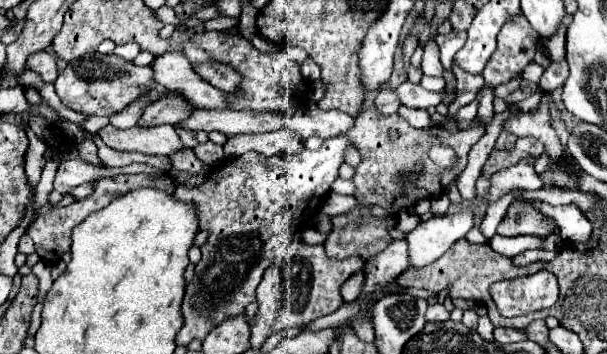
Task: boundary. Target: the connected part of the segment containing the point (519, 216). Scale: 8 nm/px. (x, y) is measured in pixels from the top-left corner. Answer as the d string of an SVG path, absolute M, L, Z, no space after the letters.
M514 200L512 206L508 208L508 214L498 226L498 234L506 238L514 238L522 234L538 234L546 238L554 228L556 222L550 216L530 208L528 200Z

